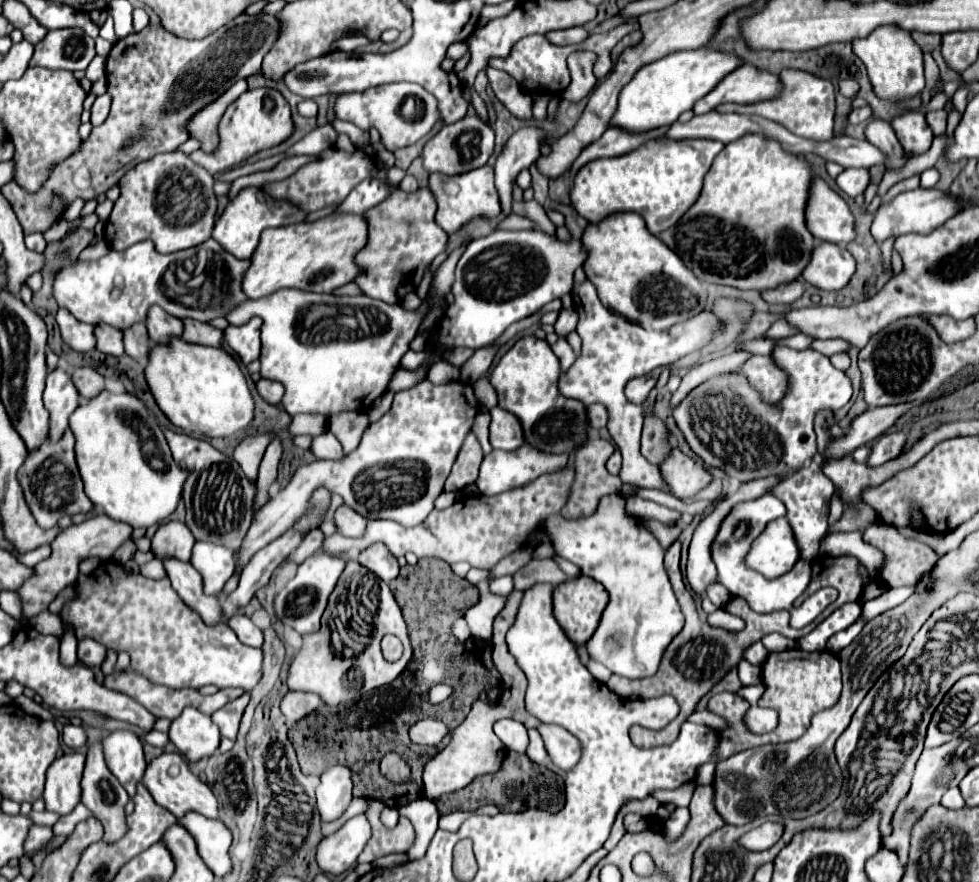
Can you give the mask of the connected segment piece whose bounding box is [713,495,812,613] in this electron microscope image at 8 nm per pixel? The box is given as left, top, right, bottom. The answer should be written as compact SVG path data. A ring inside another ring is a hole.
M765 495L757 501L739 503L739 505L733 507L733 511L721 523L719 535L713 543L713 561L717 565L717 581L733 597L743 597L745 601L749 601L749 605L757 613L773 613L773 611L781 611L781 609L791 611L793 601L807 589L807 585L811 581L811 563L803 559L800 559L789 573L785 573L777 579L761 577L761 573L751 571L749 565L745 565L745 557L751 549L751 543L763 533L763 529L767 527L769 521L779 519L783 515L785 515L785 505L783 505L783 501L779 501L773 495Z

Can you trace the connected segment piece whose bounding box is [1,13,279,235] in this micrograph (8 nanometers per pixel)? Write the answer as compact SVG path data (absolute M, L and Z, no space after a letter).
M241 15L229 21L229 25L217 29L211 37L207 39L183 39L177 35L169 35L161 25L149 25L139 33L133 33L125 37L125 47L123 39L119 39L111 53L109 53L109 71L107 71L107 93L113 97L111 103L111 113L107 121L91 131L91 135L79 145L75 153L69 155L69 159L55 163L49 179L41 185L37 193L25 193L21 185L15 185L15 181L9 181L7 185L1 187L1 193L5 199L11 203L25 235L33 231L47 231L49 225L53 225L53 217L47 213L47 201L53 193L61 193L69 203L77 197L83 199L93 199L113 185L119 183L125 171L135 167L141 161L147 161L159 153L169 153L175 151L181 143L187 141L187 131L185 123L197 113L203 105L211 103L217 99L223 91L227 91L235 81L247 79L249 75L257 73L261 69L261 61L265 53L271 49L275 37L277 37L279 23L273 15Z

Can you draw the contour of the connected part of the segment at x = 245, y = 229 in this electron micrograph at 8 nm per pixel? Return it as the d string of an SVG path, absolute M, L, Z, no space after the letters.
M247 187L247 189L241 189L239 195L229 201L229 205L221 213L221 217L215 221L211 237L223 249L227 249L227 253L235 255L237 259L249 259L253 255L253 251L257 249L259 235L261 235L263 229L285 227L285 225L291 225L291 223L299 223L303 219L305 219L305 213L301 213L301 209L293 207L291 203L275 201L269 195L265 195L259 187Z

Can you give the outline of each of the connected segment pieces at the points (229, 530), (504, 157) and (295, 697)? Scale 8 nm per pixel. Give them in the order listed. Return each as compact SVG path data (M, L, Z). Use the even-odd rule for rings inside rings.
M165 429L165 439L171 447L171 453L175 455L175 461L185 469L193 469L183 489L183 503L187 507L187 527L191 529L197 541L225 545L235 551L251 525L255 485L247 481L239 463L225 457L207 441L193 439L185 433L175 433L169 429Z
M523 127L507 141L495 163L495 187L501 197L503 215L513 215L513 183L523 169L529 169L539 159L539 147L545 133L537 127Z
M289 691L285 695L285 699L281 701L281 711L285 713L285 717L291 723L299 723L307 715L315 713L321 705L323 705L323 701L315 693L295 693L295 691Z

